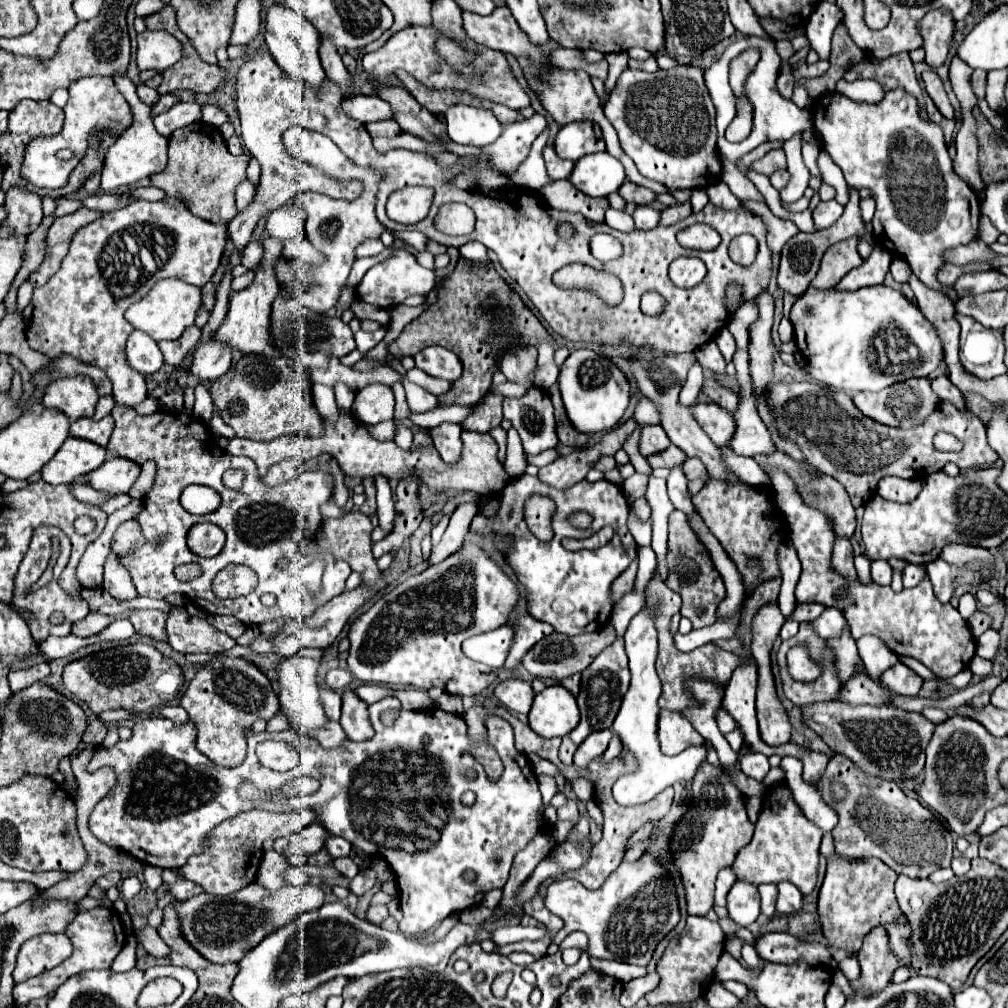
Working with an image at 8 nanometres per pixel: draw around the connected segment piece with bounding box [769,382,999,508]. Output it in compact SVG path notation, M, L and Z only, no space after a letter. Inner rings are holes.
M815 382L773 384L769 402L773 406L773 416L777 418L779 432L801 446L811 466L815 466L821 474L829 474L837 482L841 482L855 508L869 502L869 498L877 490L877 482L883 476L921 478L939 472L947 462L955 462L961 470L969 470L991 466L999 458L997 452L989 448L983 422L973 412L959 412L951 402L941 402L921 426L915 426L911 430L883 426L863 416L845 392ZM941 430L957 436L963 442L963 450L935 450L933 436Z

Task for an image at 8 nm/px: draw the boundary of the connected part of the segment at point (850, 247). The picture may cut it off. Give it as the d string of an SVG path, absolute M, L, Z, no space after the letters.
M847 238L827 248L821 260L821 268L813 280L815 288L835 288L849 270L863 262L857 252L857 242L857 238Z

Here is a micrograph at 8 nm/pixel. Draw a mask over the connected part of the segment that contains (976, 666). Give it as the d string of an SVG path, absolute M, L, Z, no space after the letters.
M975 656L971 660L971 664L969 664L969 670L973 674L979 674L979 676L989 676L991 674L991 662L985 660L985 658L981 658L981 656Z

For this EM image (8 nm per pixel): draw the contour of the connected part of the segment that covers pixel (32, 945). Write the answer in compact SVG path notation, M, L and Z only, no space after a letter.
M45 933L34 936L21 946L17 966L13 972L15 982L25 982L45 970L55 968L71 956L71 940L65 933Z

